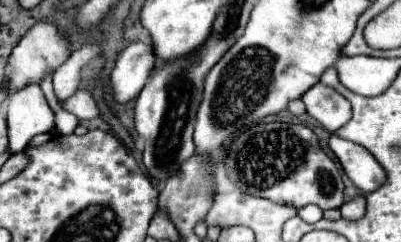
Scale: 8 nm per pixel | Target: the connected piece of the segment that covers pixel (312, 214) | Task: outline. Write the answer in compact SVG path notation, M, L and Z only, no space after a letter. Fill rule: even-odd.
M306 205L306 207L298 209L298 217L304 219L306 223L316 223L322 219L322 209L316 205Z

